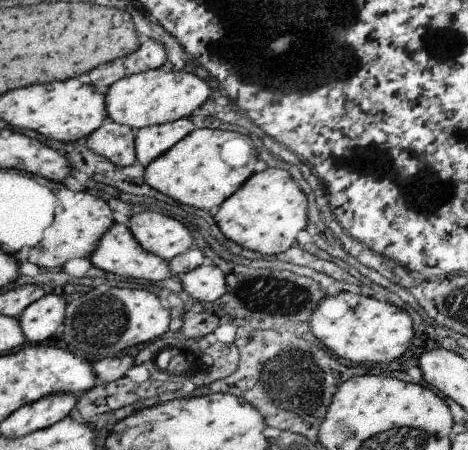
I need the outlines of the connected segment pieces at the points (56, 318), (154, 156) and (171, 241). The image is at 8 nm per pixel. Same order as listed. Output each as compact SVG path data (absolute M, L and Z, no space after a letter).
M58 290L39 298L20 314L19 320L28 342L38 345L38 342L48 340L63 325L66 318L66 302L61 296L56 296L56 292Z
M189 117L171 123L150 125L138 130L135 141L137 162L147 167L156 161L188 134L194 132L196 126Z
M142 211L129 218L131 233L148 252L170 260L192 246L192 236L178 220L154 211Z

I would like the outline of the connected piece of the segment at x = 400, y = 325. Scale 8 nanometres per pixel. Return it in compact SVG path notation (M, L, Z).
M341 291L335 296L326 295L318 302L318 306L309 316L309 328L335 356L346 358L352 364L388 364L400 358L414 338L412 318L403 309L388 304L388 301L374 300L350 291Z

